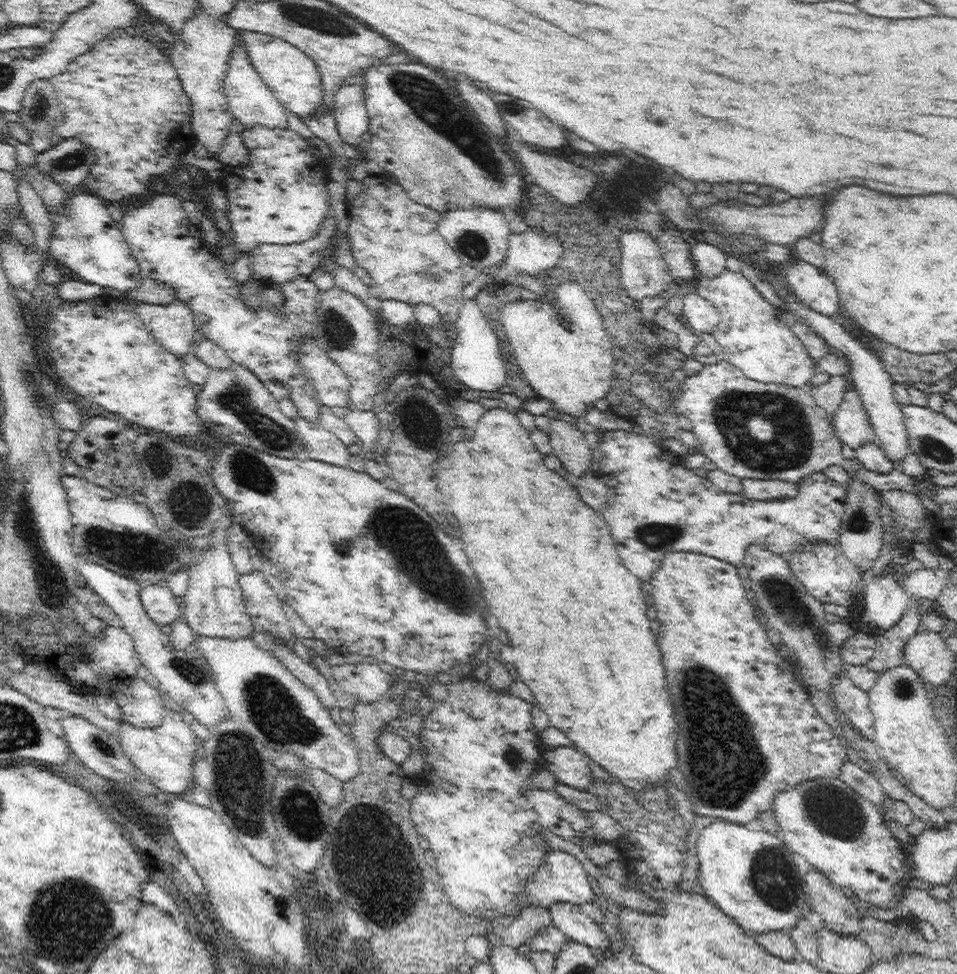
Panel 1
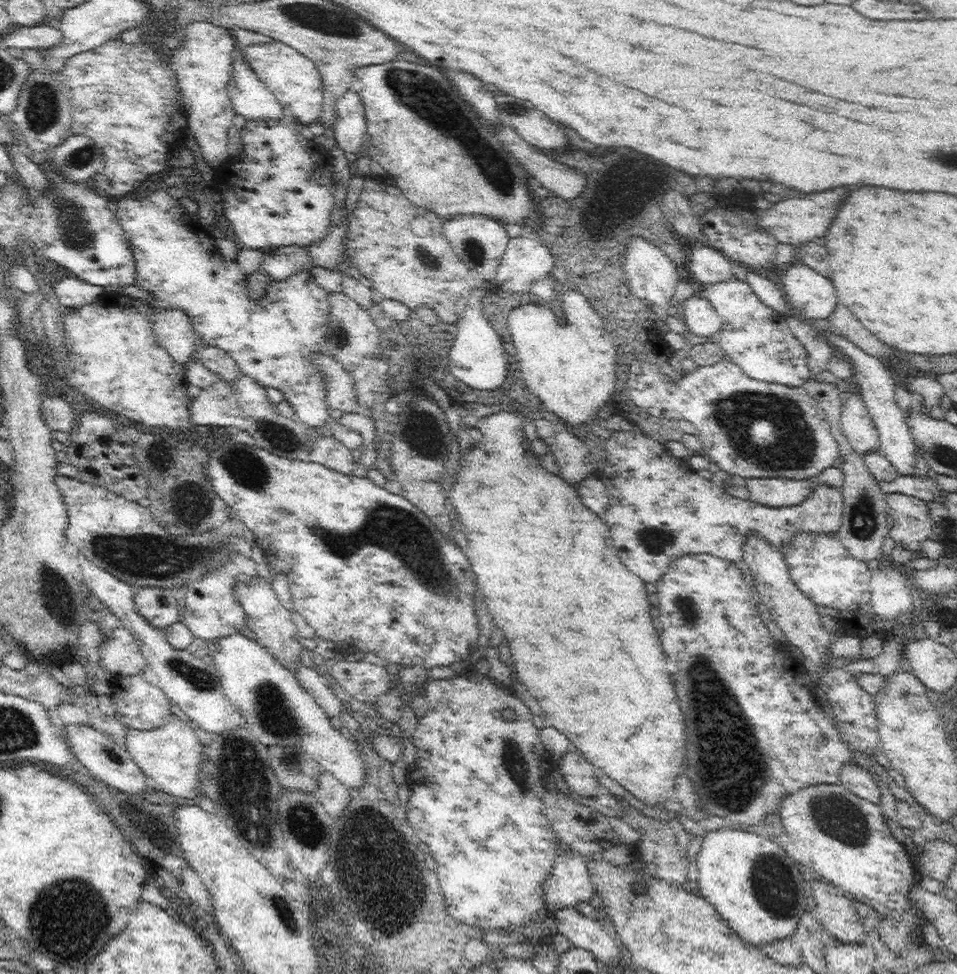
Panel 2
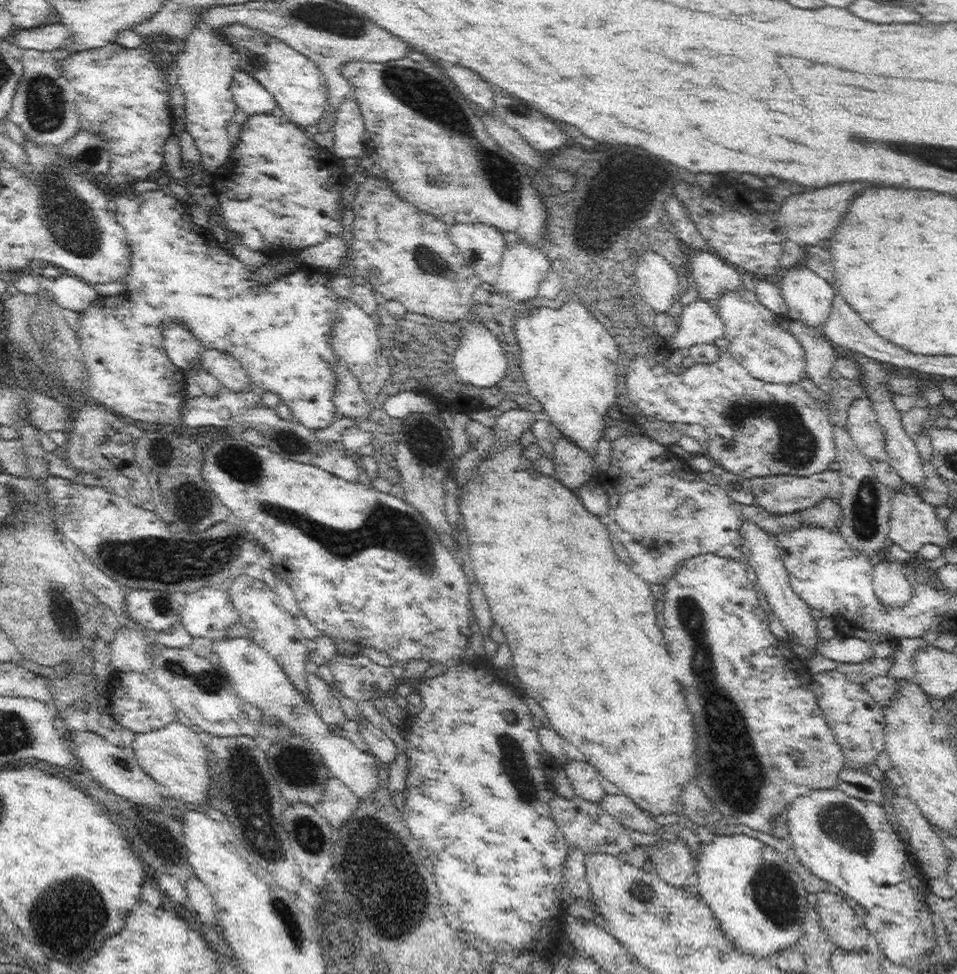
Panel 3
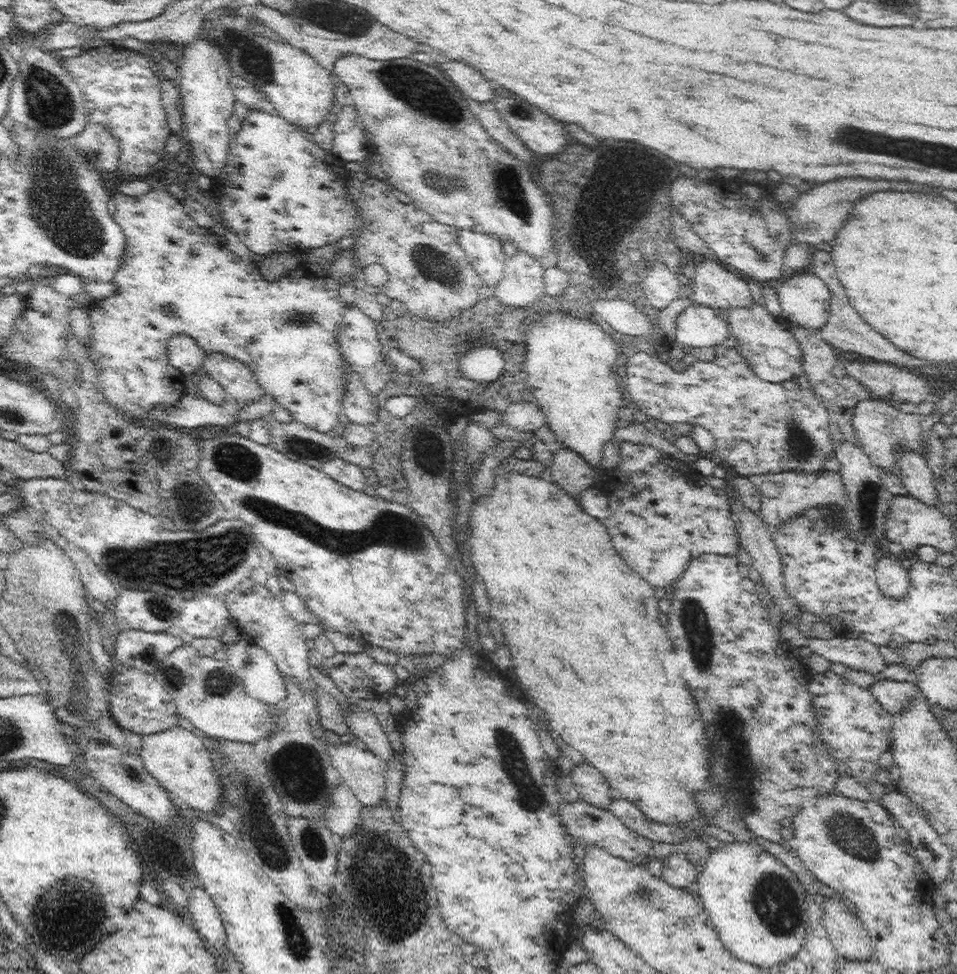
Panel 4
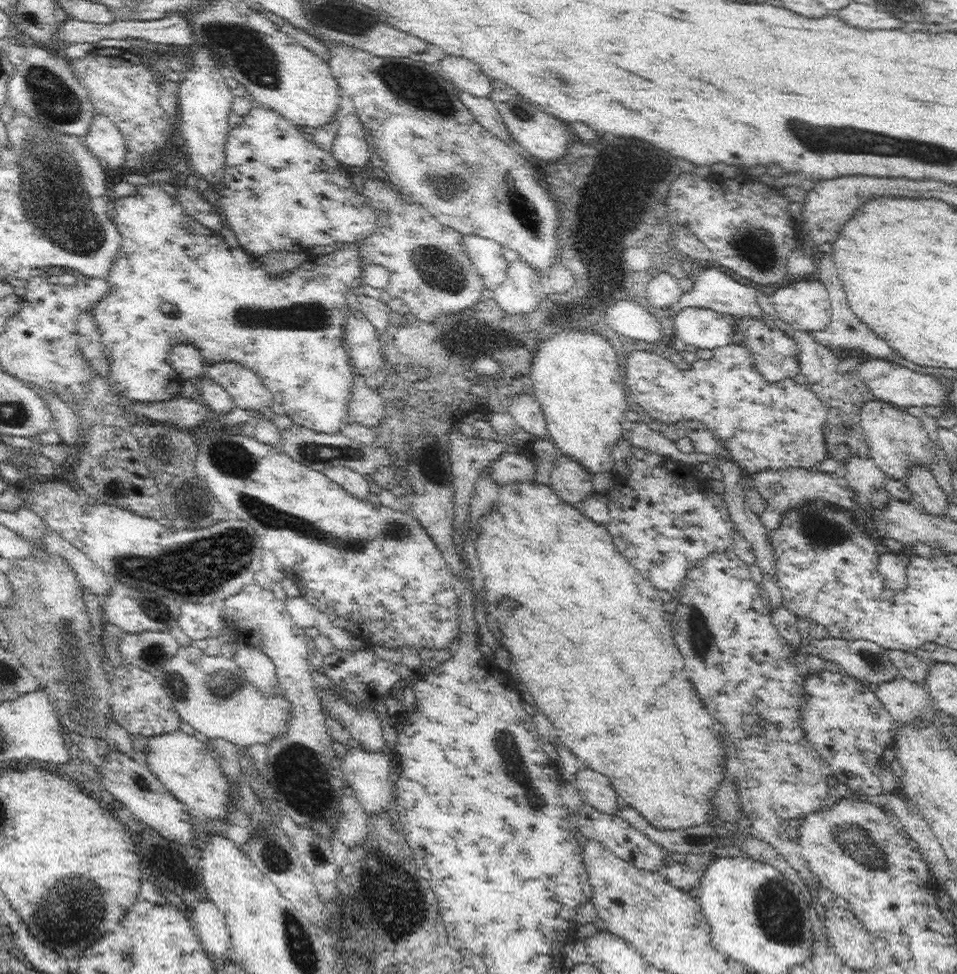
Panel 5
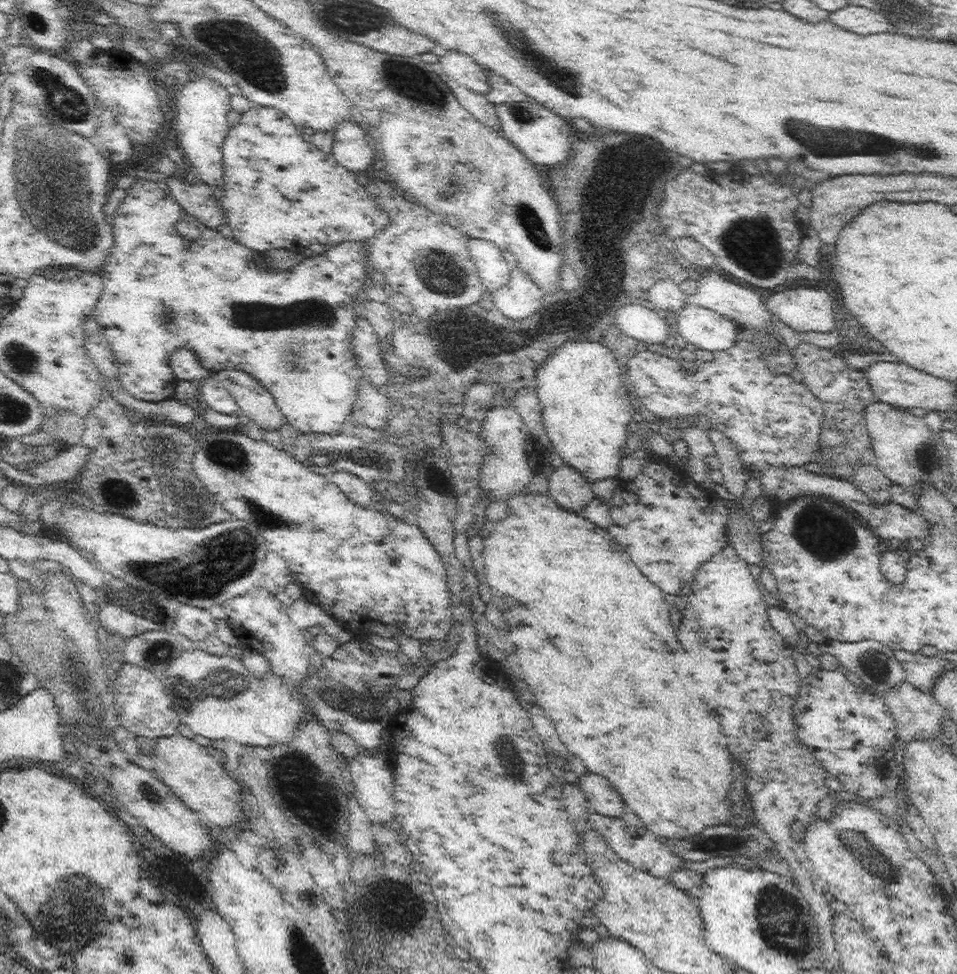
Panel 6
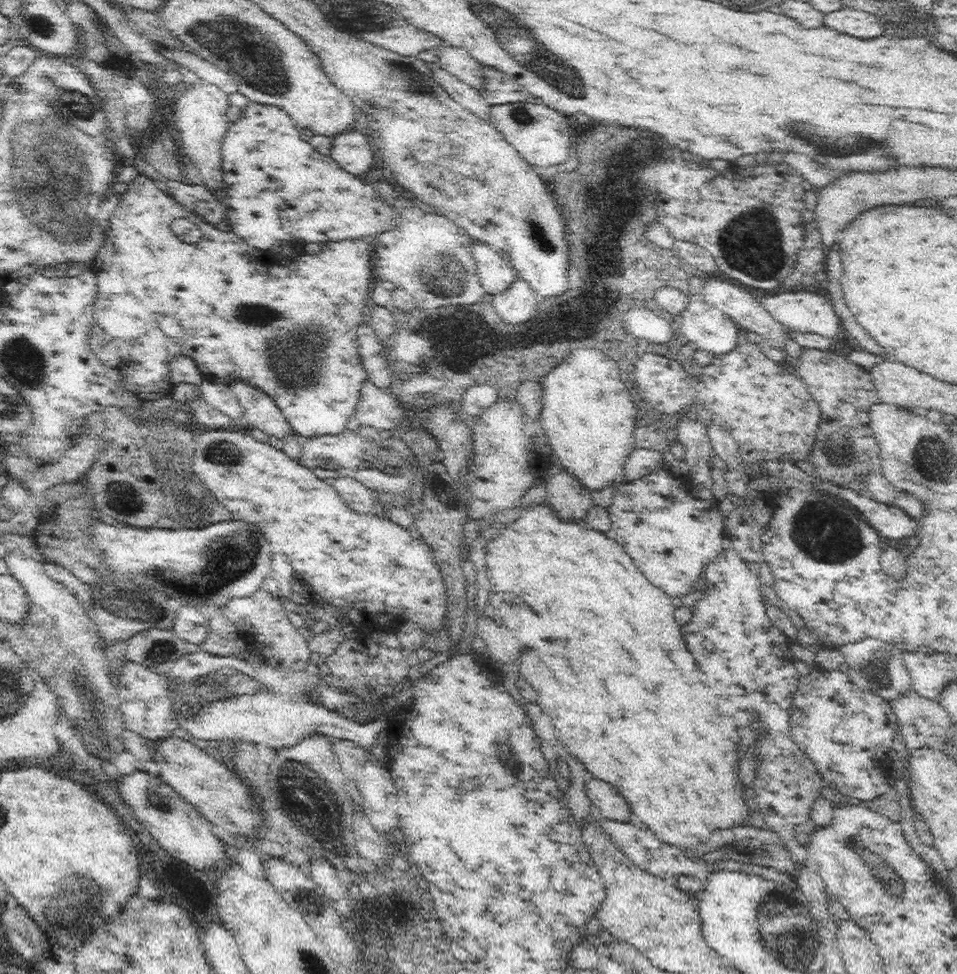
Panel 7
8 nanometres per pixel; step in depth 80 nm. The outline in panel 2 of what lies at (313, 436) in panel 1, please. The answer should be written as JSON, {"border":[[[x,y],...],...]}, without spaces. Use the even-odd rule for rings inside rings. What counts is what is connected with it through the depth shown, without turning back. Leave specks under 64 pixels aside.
{"border":[[[325,437],[314,444],[311,461],[349,477],[354,470],[351,451],[347,450],[340,441],[336,441],[334,437]]]}

